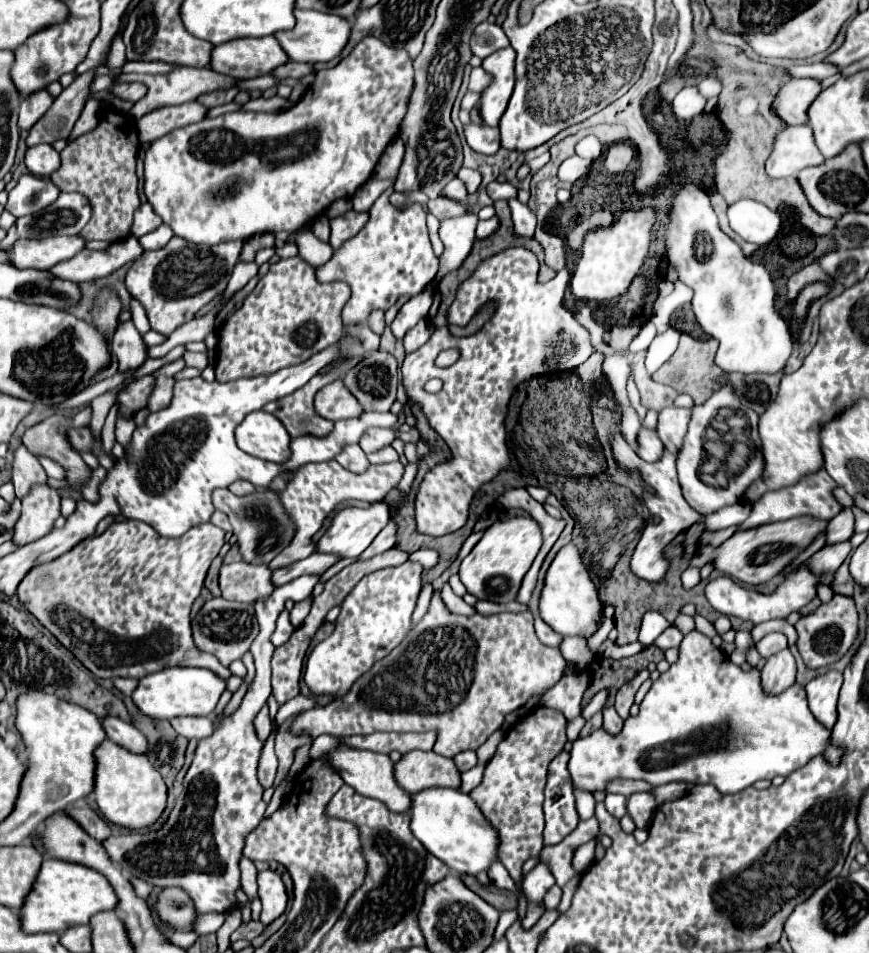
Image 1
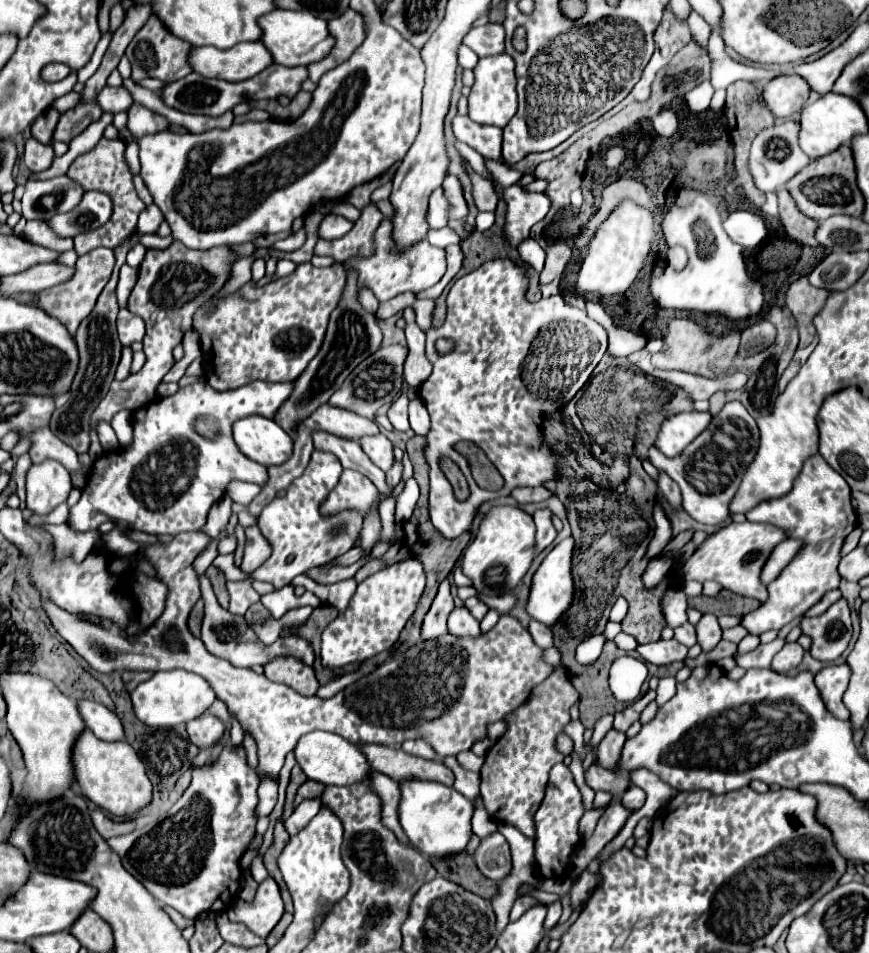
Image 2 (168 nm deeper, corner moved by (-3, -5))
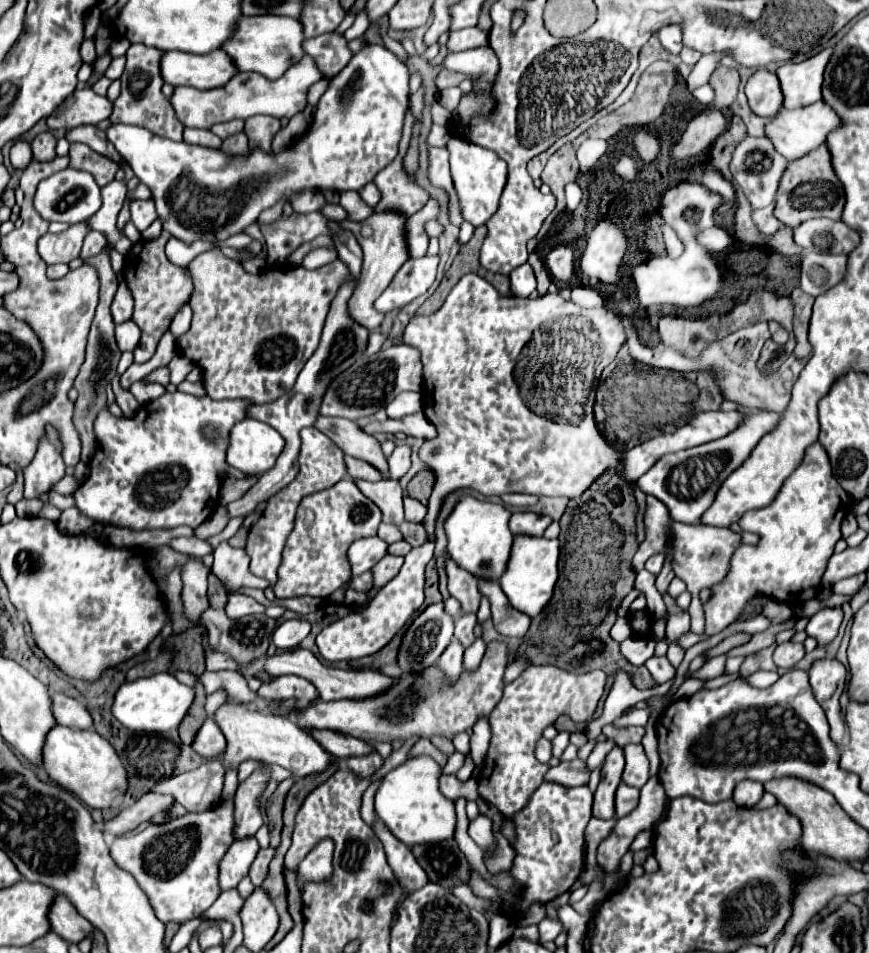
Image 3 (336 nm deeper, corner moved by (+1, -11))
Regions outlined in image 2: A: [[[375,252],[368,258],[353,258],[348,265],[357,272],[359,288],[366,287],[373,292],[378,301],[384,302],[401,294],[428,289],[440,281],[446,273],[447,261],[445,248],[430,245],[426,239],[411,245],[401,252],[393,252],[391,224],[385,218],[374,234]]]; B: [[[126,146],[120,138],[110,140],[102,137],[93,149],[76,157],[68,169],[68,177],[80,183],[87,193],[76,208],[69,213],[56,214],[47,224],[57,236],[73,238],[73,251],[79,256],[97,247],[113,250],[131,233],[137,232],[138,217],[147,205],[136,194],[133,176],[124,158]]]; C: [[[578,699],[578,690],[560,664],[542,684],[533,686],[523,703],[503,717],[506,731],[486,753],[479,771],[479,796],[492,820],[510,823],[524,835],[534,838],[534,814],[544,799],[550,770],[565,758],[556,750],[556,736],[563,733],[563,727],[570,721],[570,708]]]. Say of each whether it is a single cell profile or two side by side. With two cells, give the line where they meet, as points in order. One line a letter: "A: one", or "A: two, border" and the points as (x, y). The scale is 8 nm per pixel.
A: one
B: two, border (87, 192), (93, 189), (105, 192), (112, 200), (111, 215), (101, 225), (73, 238)
C: one

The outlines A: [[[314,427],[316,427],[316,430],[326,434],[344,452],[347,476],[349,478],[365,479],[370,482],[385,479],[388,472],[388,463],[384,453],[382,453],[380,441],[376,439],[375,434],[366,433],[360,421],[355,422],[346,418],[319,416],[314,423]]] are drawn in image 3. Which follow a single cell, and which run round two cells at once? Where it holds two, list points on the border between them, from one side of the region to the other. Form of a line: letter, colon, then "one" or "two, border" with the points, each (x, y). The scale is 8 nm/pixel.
A: two, border (345, 455), (349, 454), (367, 460), (385, 476)

